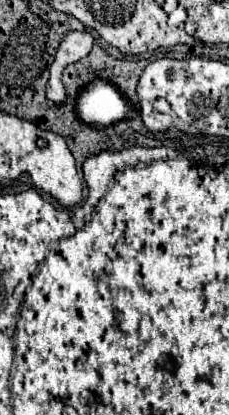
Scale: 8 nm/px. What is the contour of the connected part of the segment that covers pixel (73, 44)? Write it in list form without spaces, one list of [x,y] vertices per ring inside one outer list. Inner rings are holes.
[[[70,32],[56,54],[54,64],[50,66],[50,78],[60,78],[60,72],[64,70],[66,64],[72,64],[84,56],[88,56],[88,52],[92,50],[94,38],[90,32]]]

